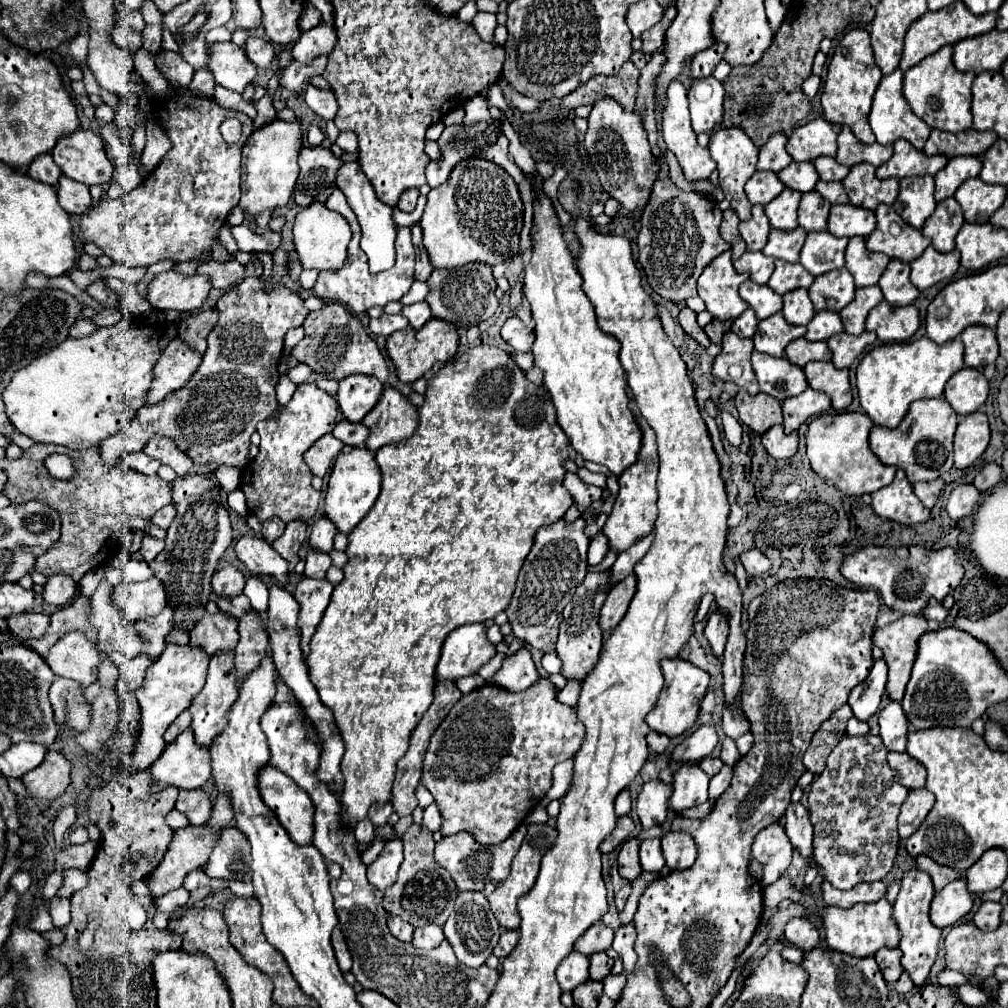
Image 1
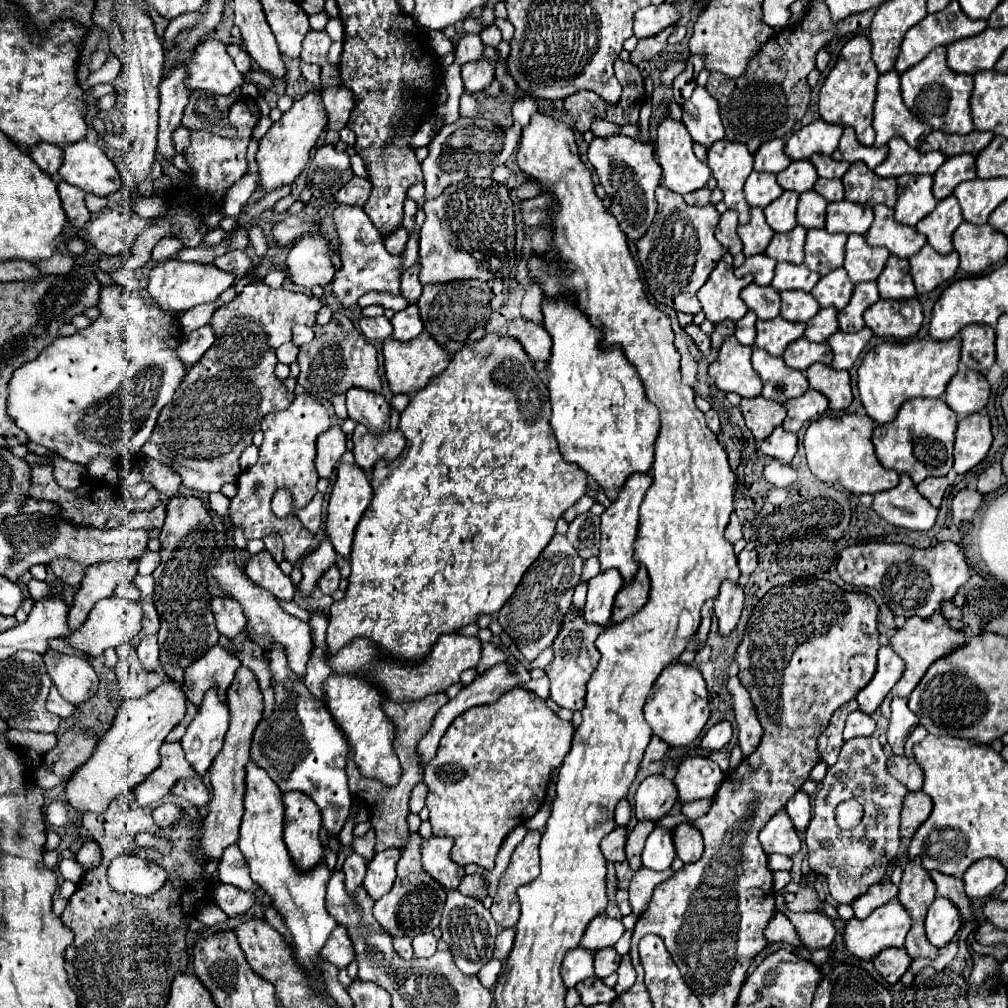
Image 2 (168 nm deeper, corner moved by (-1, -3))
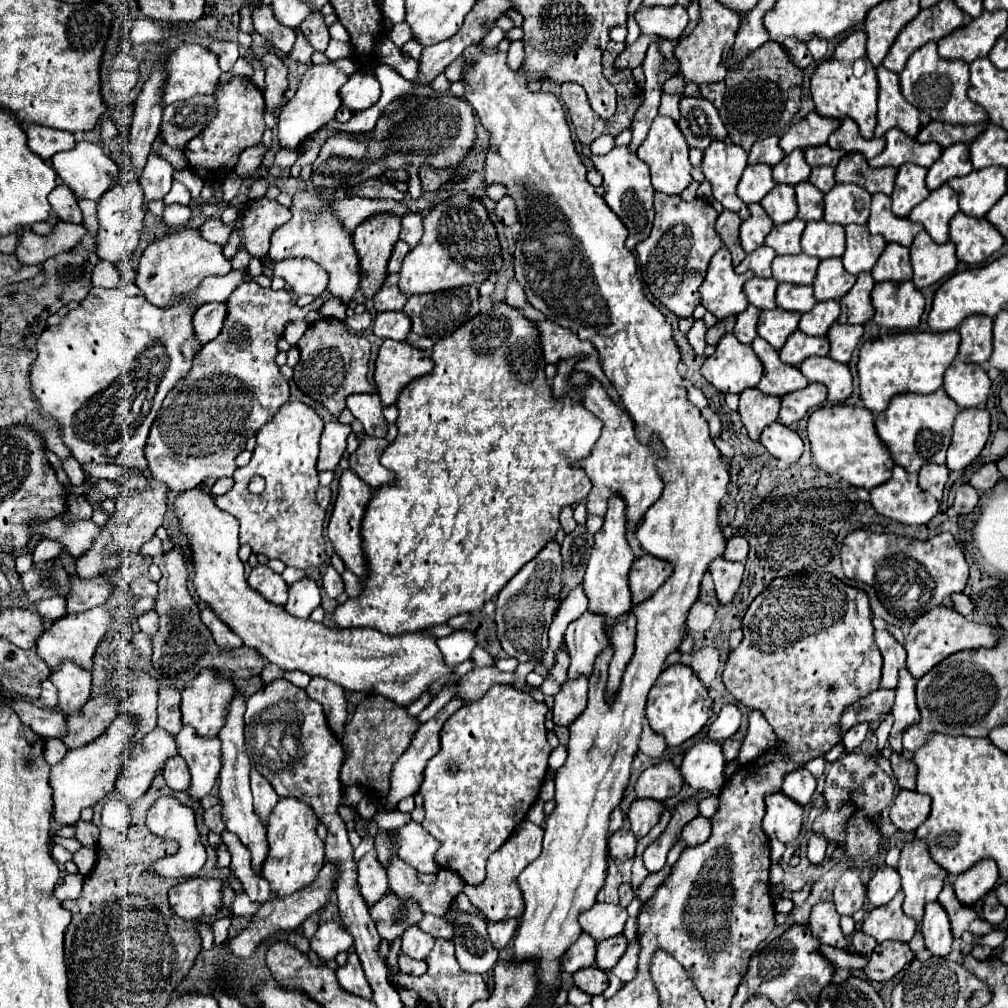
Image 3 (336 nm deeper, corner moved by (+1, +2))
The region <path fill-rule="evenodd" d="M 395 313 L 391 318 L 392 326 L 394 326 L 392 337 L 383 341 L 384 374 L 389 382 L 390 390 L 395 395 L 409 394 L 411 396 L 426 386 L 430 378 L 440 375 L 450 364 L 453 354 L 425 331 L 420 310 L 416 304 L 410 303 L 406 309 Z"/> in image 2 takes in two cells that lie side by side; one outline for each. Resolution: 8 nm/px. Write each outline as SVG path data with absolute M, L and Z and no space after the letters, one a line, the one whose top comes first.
M410 303L406 309L395 313L391 318L394 326L392 338L400 342L408 342L425 331L420 310L416 304Z
M423 331L416 338L408 342L400 342L392 337L383 341L383 358L385 377L389 382L389 388L396 394L409 394L418 392L426 386L433 376L440 373L450 364L453 354L446 350L443 345L433 339L429 332Z

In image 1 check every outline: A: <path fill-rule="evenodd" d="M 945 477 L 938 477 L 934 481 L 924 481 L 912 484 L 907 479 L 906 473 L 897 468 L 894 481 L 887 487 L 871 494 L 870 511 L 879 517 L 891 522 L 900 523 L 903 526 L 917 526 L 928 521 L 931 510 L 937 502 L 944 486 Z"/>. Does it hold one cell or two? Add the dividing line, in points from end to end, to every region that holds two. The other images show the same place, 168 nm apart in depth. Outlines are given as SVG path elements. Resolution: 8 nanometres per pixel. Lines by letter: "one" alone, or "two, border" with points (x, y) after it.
A: two, border (913, 484), (914, 494), (930, 510)

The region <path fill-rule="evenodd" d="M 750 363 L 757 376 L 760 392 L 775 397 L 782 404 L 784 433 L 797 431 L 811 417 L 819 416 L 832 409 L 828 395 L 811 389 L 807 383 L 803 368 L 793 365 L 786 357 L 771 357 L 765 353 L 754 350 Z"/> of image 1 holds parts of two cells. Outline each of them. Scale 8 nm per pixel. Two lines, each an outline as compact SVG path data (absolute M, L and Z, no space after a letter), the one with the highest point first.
M754 350L750 363L757 376L760 392L775 397L780 404L809 387L803 368L793 365L785 356L771 357Z
M808 387L806 391L785 399L782 404L784 433L797 431L811 417L832 409L828 395Z

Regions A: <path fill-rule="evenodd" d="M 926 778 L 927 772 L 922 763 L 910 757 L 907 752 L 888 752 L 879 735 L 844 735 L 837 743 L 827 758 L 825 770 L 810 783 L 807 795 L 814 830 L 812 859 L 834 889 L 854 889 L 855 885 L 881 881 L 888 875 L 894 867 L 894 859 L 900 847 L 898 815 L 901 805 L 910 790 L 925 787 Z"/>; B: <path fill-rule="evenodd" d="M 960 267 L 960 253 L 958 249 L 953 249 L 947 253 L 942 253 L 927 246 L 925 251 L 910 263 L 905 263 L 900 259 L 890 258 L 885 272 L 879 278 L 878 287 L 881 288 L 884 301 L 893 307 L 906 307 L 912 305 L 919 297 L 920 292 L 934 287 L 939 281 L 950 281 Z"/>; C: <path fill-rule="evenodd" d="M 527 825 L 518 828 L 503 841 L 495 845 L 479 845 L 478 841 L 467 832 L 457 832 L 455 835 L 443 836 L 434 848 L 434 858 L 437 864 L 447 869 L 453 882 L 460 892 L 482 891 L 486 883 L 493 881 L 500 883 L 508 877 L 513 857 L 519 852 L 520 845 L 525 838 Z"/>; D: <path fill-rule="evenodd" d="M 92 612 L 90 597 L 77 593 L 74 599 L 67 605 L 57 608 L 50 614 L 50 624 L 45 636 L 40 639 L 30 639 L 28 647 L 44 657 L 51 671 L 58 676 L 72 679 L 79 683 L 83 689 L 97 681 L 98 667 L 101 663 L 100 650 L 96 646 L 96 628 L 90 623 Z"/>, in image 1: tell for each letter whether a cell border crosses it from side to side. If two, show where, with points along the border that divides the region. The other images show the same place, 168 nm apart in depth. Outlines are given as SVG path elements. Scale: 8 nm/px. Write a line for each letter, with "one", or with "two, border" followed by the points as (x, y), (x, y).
A: two, border (888, 752), (886, 756), (887, 764), (895, 777), (909, 790)
B: two, border (910, 263), (909, 279), (919, 292)
C: one
D: two, border (94, 643), (83, 632), (77, 630), (69, 631), (49, 648), (44, 657)

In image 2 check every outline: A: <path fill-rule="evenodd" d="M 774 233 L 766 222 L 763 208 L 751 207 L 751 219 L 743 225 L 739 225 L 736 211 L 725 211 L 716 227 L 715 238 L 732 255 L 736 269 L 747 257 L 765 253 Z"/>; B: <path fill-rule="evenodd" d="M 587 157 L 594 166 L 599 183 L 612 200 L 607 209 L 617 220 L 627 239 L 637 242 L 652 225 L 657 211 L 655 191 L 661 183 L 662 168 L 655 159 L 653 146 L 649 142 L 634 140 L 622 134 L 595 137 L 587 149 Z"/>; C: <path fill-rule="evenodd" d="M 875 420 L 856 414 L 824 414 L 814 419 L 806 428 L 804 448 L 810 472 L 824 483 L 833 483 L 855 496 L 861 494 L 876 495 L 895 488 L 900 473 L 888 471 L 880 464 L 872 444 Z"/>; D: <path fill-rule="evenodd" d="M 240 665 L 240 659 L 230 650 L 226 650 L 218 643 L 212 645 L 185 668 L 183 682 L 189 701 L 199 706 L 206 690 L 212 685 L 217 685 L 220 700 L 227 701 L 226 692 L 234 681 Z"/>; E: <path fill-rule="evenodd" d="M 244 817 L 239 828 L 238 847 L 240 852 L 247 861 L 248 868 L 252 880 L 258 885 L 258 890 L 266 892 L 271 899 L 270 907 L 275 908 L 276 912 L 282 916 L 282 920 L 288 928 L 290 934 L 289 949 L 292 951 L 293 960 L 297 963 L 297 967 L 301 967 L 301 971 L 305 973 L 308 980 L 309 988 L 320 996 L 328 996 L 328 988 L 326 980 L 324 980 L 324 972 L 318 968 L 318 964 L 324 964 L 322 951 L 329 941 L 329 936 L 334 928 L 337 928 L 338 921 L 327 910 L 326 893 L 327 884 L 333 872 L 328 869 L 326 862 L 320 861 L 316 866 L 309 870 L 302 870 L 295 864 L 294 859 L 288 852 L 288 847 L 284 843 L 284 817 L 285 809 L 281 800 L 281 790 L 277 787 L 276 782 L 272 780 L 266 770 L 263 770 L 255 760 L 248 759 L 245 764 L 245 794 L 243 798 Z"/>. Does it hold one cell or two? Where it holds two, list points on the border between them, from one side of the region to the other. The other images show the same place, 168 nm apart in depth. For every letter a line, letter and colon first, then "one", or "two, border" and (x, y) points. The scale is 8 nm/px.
A: two, border (739, 225), (736, 228), (736, 232), (742, 244), (743, 254), (746, 257)
B: one
C: one
D: one
E: one

